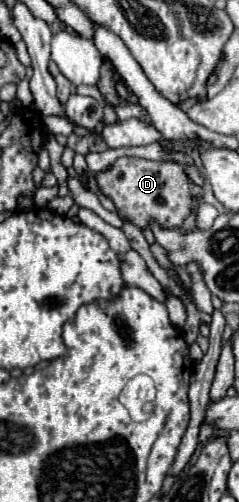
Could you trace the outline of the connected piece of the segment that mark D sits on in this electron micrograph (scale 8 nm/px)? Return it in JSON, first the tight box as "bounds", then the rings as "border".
{"bounds":[94,156,202,230],"border":[[[124,156],[118,158],[110,168],[94,174],[100,192],[110,198],[122,220],[132,222],[140,230],[146,230],[152,220],[160,224],[160,228],[178,228],[196,206],[198,198],[202,198],[202,186],[194,184],[186,176],[186,166],[170,160],[146,160]]]}

